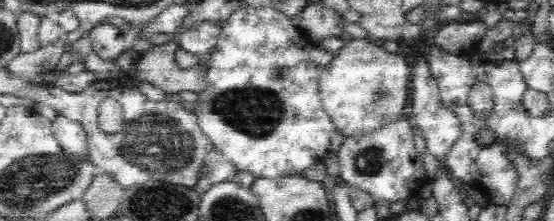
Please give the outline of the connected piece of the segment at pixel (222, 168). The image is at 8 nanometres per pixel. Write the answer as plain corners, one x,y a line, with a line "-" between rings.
212,150
205,158
195,191
207,192
211,186
230,182
237,170
219,151

